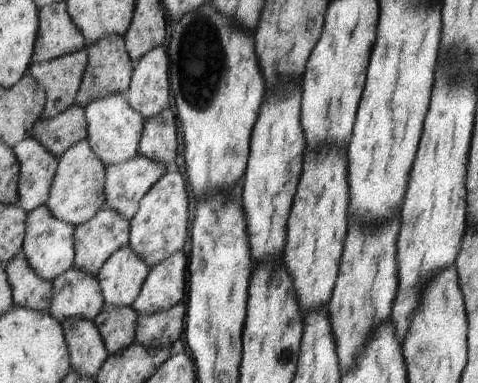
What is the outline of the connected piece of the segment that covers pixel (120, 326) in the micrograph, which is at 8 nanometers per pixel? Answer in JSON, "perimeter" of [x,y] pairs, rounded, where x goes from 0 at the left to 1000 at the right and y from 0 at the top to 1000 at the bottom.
{"perimeter":[[[220,794],[213,817],[205,820],[197,841],[211,864],[228,927],[255,922],[264,903],[287,890],[291,825],[289,809],[282,809],[278,799]]]}

